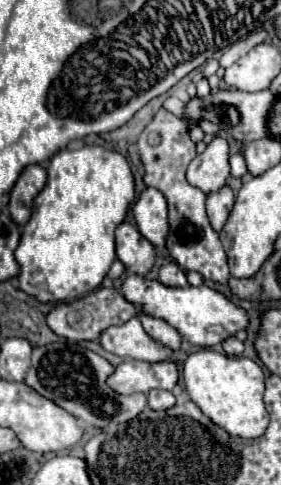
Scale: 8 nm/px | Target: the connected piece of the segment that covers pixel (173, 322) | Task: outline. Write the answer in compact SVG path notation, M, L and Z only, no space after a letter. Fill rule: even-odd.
M129 274L121 284L121 294L127 302L131 302L135 308L139 308L143 314L151 318L165 320L169 326L173 326L185 340L189 340L195 346L215 346L223 340L227 340L237 330L243 330L247 326L247 316L241 308L237 308L233 302L229 302L221 292L203 286L185 286L185 288L169 288L157 280L149 280L137 274Z

